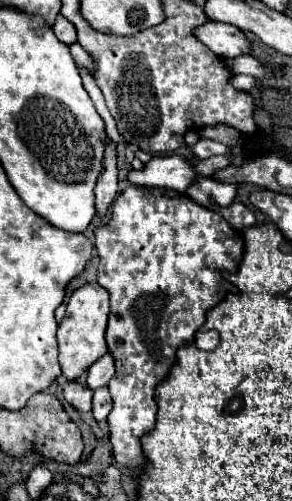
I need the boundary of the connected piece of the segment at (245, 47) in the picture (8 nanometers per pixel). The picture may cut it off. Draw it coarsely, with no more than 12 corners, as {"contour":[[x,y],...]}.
{"contour":[[210,21],[194,33],[216,55],[252,53],[234,25]]}

